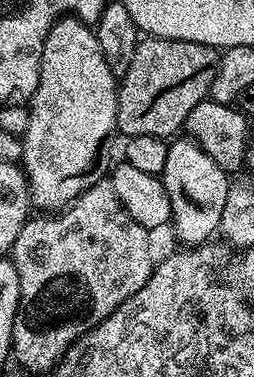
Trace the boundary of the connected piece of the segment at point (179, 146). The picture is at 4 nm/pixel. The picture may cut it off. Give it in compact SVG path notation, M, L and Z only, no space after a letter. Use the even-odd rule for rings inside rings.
M179 136L168 145L161 177L171 205L170 225L175 226L176 236L183 241L180 243L187 248L210 243L211 233L215 234L221 224L229 185L227 171L222 170L196 142Z

